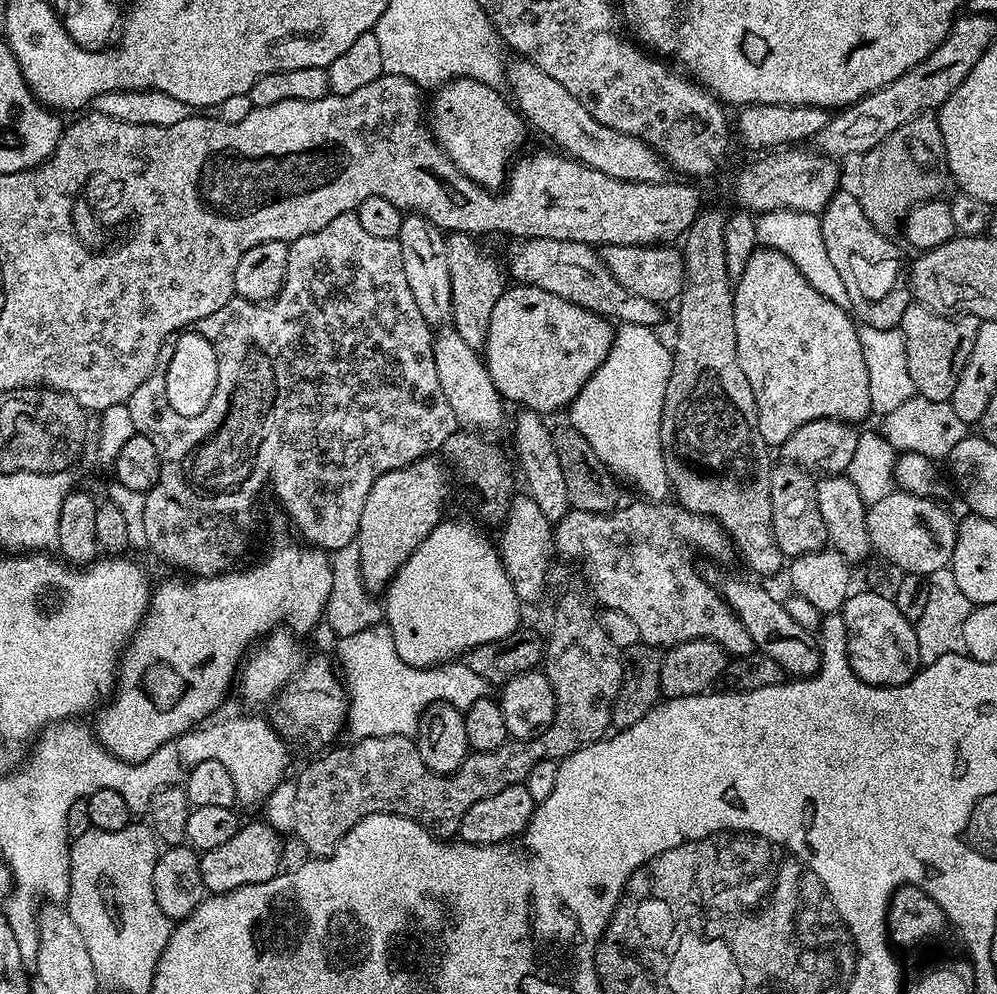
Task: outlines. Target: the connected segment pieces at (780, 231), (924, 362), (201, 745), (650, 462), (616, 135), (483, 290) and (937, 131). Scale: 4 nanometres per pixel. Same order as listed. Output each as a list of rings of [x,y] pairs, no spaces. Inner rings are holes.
[[[762,212],[755,217],[755,221],[757,238],[763,247],[786,254],[786,258],[790,258],[790,262],[798,266],[806,282],[814,286],[818,294],[830,298],[830,302],[842,308],[849,307],[846,286],[842,286],[842,278],[838,270],[834,270],[834,262],[830,262],[830,254],[826,254],[826,242],[822,242],[819,215],[810,212]]]
[[[909,303],[898,327],[906,338],[906,362],[910,366],[910,378],[914,378],[917,396],[925,396],[934,402],[951,401],[954,386],[958,386],[958,374],[962,374],[970,350],[974,350],[977,323],[975,316],[953,318],[932,312],[923,304]]]
[[[238,716],[211,724],[184,732],[173,741],[181,767],[189,768],[210,760],[222,763],[233,779],[236,804],[239,807],[257,807],[285,779],[284,772],[290,762],[290,756],[285,749],[288,747],[287,743],[272,738],[271,723],[265,717]]]
[[[620,324],[610,354],[606,354],[602,366],[594,370],[566,412],[572,419],[570,426],[590,442],[601,462],[617,477],[625,476],[648,502],[664,502],[670,496],[660,449],[660,419],[672,354],[669,345],[664,345],[656,334],[646,326]]]
[[[509,59],[506,64],[506,84],[512,87],[511,99],[525,121],[535,131],[537,128],[538,131],[545,132],[557,144],[553,145],[561,153],[594,170],[602,170],[602,174],[610,174],[610,178],[626,182],[663,184],[669,179],[670,165],[659,152],[636,136],[610,130],[610,126],[602,126],[602,122],[598,122],[598,118],[594,118],[590,110],[586,110],[586,106],[574,98],[574,94],[567,92],[532,60]]]
[[[454,232],[447,237],[446,258],[450,258],[450,298],[452,299],[451,327],[466,342],[466,346],[483,349],[490,330],[490,314],[498,306],[498,298],[506,291],[506,272],[487,252],[480,248],[481,241],[467,232]]]
[[[935,115],[916,116],[910,122],[900,124],[894,134],[882,138],[878,146],[864,153],[860,164],[860,188],[858,195],[862,214],[871,224],[885,234],[892,234],[918,206],[941,195],[944,183],[949,183],[946,146],[942,142],[942,130]]]

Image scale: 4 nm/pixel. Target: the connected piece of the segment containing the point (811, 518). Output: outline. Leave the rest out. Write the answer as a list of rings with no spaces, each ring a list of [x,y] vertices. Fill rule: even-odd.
[[[779,463],[771,472],[771,525],[775,542],[786,558],[818,552],[827,545],[825,522],[819,513],[815,479],[794,464]]]

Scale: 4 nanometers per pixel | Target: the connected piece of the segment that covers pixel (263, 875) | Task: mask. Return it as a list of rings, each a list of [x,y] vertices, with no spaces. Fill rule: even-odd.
[[[267,822],[259,823],[241,823],[232,838],[214,849],[206,849],[199,853],[201,882],[209,893],[233,892],[242,886],[270,882],[270,878],[280,875],[281,833],[271,828]]]

